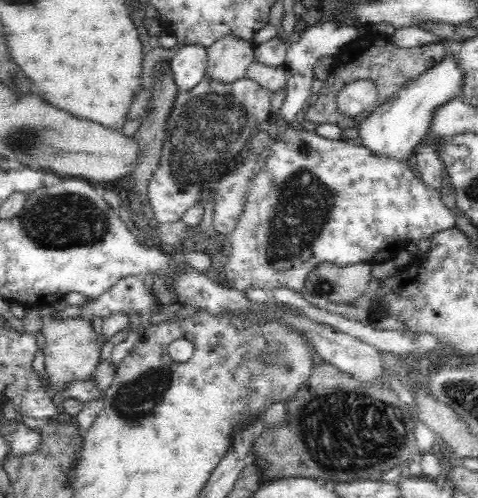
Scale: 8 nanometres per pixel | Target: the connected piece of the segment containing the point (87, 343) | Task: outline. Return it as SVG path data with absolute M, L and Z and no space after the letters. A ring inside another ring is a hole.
M42 307L39 312L43 326L39 338L44 351L45 371L48 374L48 393L62 394L64 386L71 382L84 381L92 378L96 366L100 362L102 349L98 344L98 335L92 328L92 323L85 319L74 317L58 321L53 319L51 307Z

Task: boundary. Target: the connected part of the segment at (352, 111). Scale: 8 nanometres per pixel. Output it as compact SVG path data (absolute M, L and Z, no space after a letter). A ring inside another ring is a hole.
M358 79L346 84L336 95L336 105L344 118L351 119L359 112L376 107L378 89L370 79Z

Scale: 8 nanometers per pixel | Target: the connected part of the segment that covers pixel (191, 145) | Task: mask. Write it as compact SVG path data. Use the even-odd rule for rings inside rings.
M248 77L239 78L230 84L203 80L192 90L178 92L167 120L165 144L158 160L158 169L154 172L154 178L150 178L148 186L149 204L153 211L151 220L155 226L181 220L184 213L198 203L202 184L208 178L218 178L218 162L234 158L240 150L247 149L246 144L254 136L254 132L271 118L270 96L270 91Z

